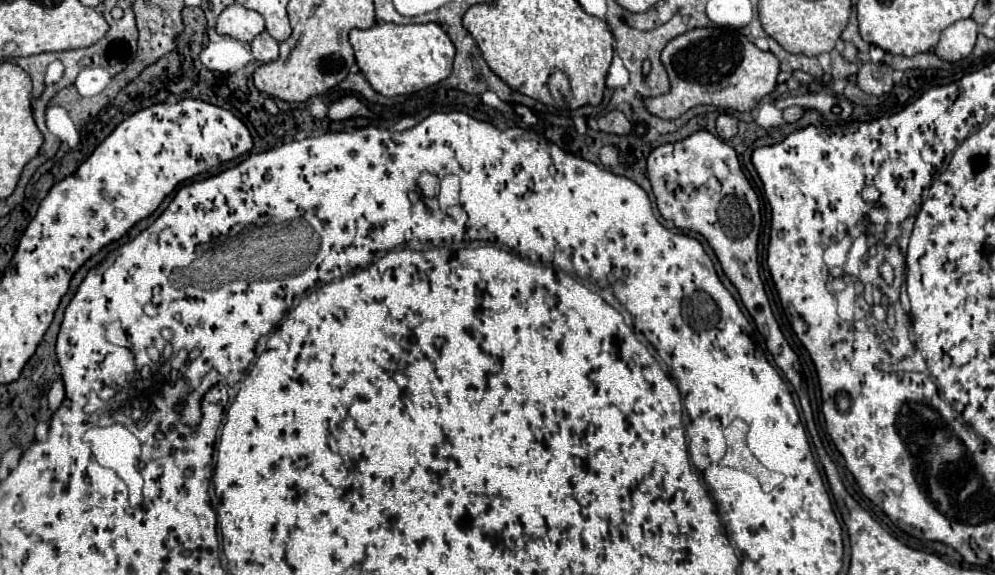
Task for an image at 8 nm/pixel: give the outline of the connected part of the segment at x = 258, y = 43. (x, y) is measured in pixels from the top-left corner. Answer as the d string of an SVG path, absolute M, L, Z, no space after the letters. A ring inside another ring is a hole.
M263 31L251 41L251 53L261 63L275 61L279 57L279 43L275 39L271 39L271 35L267 31Z

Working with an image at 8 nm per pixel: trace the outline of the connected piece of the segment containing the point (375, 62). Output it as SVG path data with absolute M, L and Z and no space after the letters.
M375 23L371 29L353 29L349 33L349 41L353 45L358 73L363 73L371 87L385 95L407 95L429 85L435 85L449 77L455 47L441 25L425 23L425 25L395 25L395 23Z

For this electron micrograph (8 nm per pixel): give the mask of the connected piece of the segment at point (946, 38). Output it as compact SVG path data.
M971 17L949 25L941 33L941 39L939 39L937 47L935 47L935 55L945 59L945 61L965 59L973 51L977 33L979 33L979 27Z

